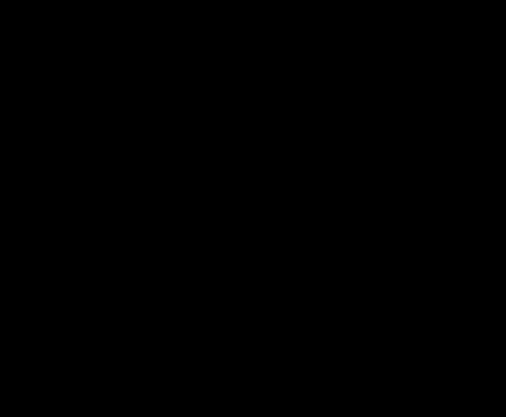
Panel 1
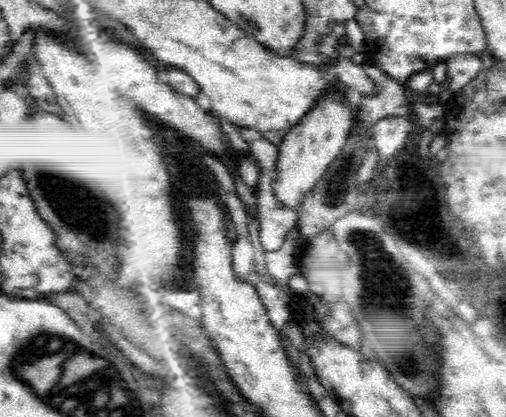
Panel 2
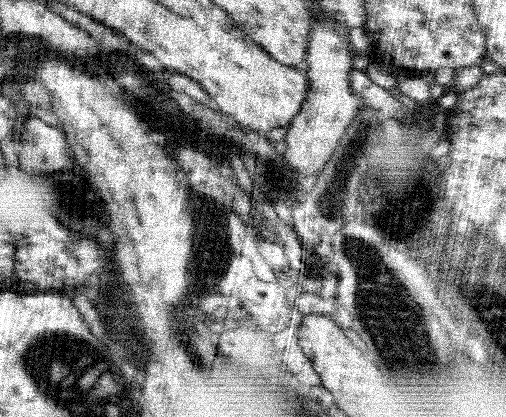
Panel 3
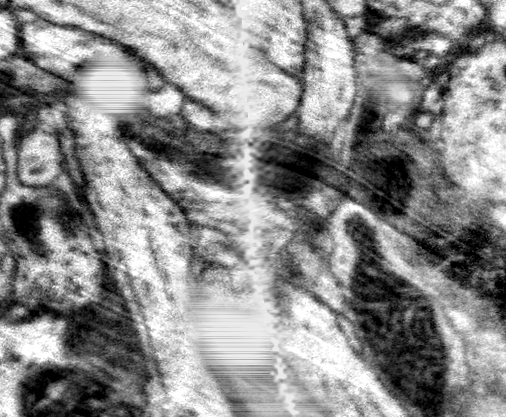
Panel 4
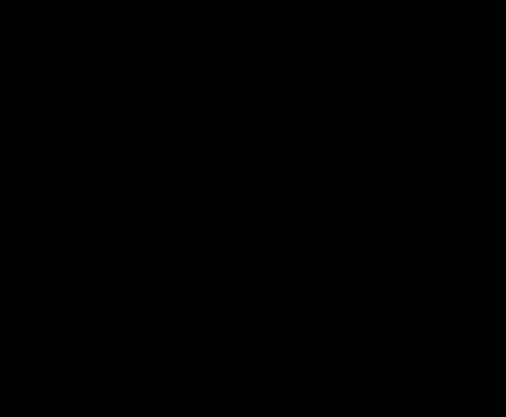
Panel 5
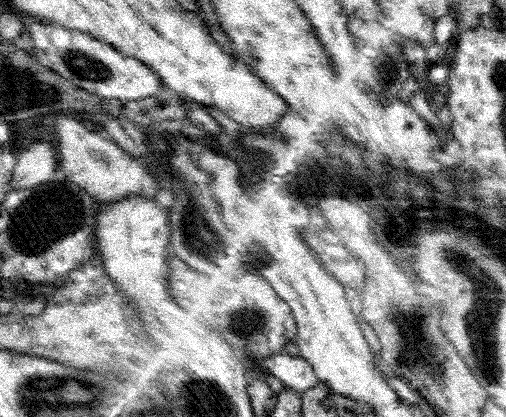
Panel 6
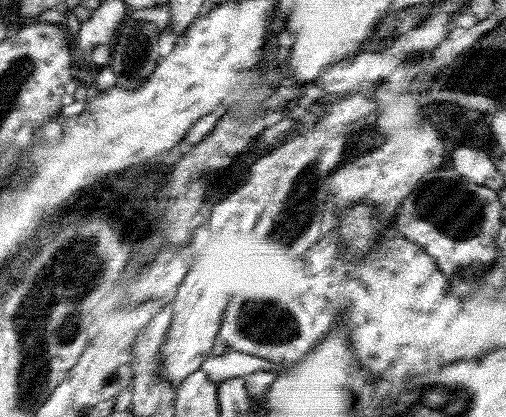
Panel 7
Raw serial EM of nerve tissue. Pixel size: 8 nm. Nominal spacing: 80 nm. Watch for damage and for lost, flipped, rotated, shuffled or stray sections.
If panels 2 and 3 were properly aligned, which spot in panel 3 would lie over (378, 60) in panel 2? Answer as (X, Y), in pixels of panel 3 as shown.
(380, 69)

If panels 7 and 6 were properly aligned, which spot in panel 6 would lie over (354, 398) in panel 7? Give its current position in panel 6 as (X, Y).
(183, 388)

